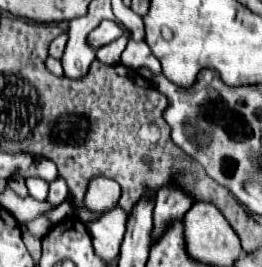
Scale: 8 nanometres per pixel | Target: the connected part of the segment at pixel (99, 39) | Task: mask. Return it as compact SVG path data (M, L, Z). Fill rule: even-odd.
M102 21L88 37L88 43L92 49L100 49L102 45L108 45L110 41L118 39L122 35L122 31L118 29L118 25L114 25L114 21Z

